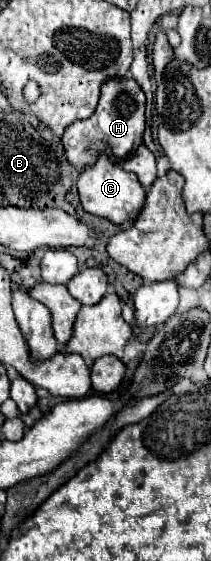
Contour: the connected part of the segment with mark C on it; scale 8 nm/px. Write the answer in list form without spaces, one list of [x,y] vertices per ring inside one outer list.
[[[99,155],[97,161],[93,165],[87,165],[79,177],[77,177],[77,189],[79,189],[79,197],[81,197],[81,205],[87,213],[105,217],[117,225],[125,223],[131,217],[137,217],[139,211],[143,209],[143,197],[145,191],[139,183],[139,179],[125,171],[119,163],[111,161],[107,155]]]

